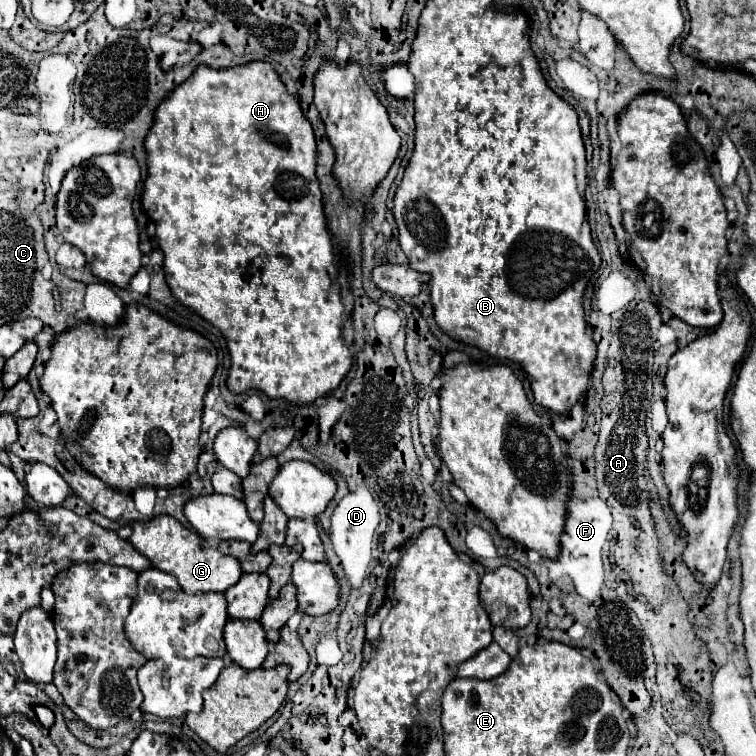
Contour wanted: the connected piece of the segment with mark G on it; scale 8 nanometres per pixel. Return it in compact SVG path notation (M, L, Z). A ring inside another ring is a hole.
M155 516L149 522L133 522L133 536L129 542L145 554L155 568L173 574L181 588L187 594L197 592L225 592L231 588L243 574L241 564L227 554L221 554L217 548L211 548L205 538L201 538L197 532L185 528L179 520L173 516Z

